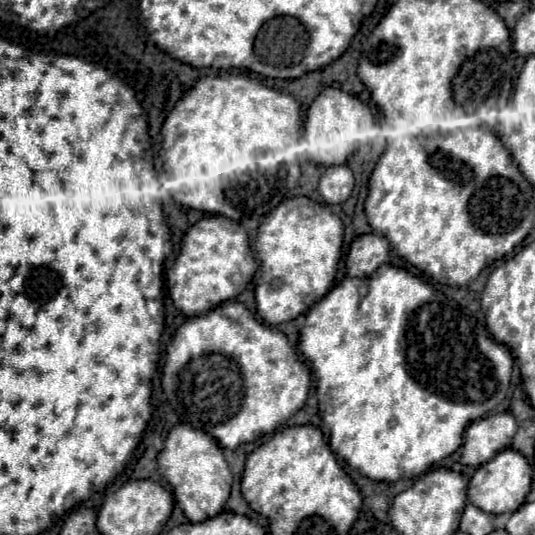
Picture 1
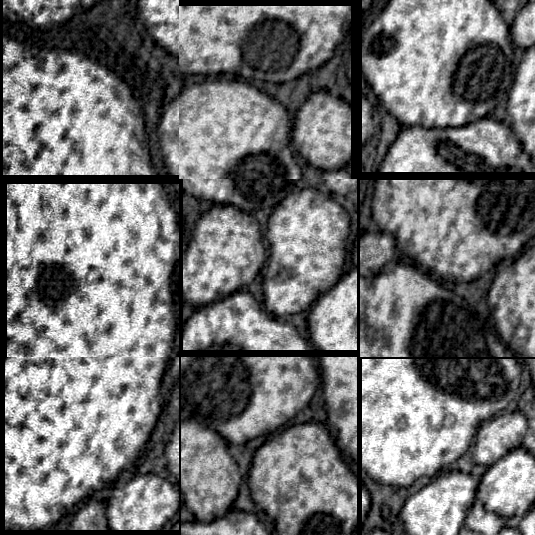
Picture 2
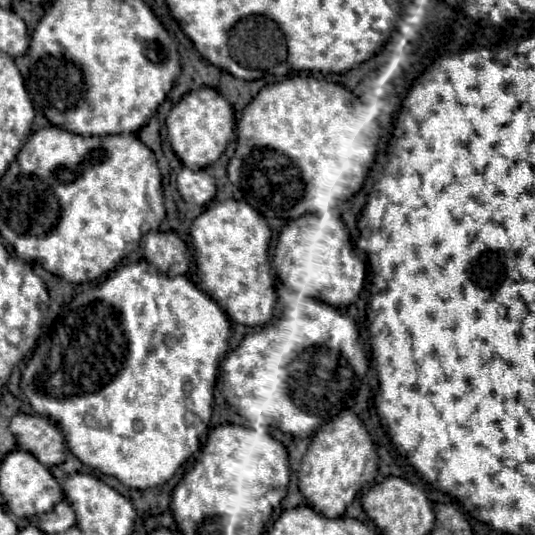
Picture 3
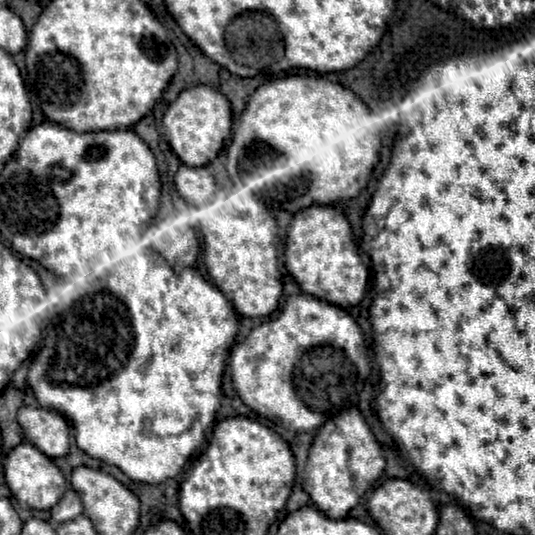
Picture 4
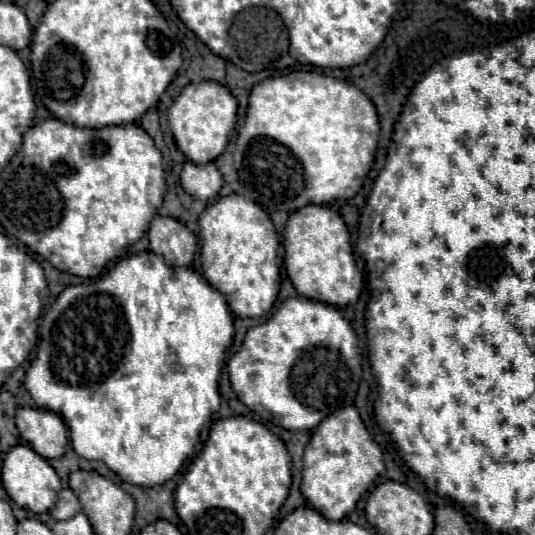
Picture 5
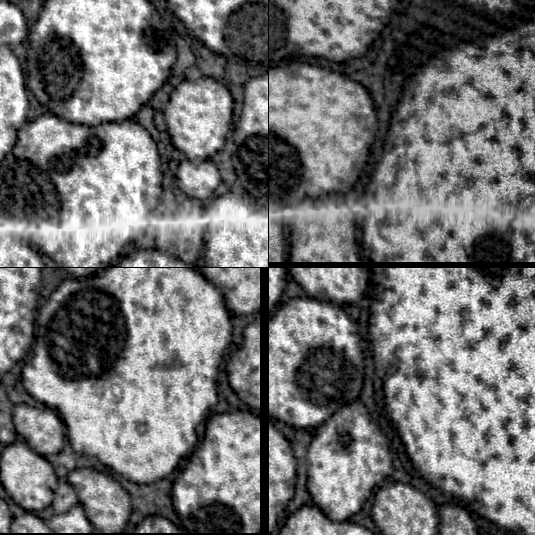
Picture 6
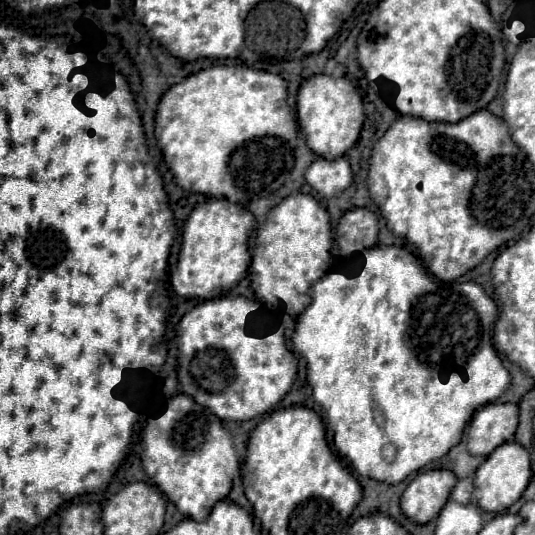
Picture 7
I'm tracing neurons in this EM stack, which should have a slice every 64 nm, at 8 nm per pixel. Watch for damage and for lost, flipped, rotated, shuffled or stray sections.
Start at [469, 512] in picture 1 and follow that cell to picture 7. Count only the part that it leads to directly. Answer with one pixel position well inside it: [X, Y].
[461, 494]

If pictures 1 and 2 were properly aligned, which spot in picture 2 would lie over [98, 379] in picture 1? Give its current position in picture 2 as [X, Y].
[108, 372]

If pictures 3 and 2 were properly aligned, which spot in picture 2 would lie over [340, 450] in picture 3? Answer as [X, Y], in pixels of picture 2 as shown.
[197, 454]

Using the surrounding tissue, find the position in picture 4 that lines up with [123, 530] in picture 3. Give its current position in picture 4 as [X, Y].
[129, 524]

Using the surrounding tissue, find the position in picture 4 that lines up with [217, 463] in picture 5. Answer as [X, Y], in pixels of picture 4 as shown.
[222, 461]

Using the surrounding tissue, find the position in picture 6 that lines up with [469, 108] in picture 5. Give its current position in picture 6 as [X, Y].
[466, 102]

